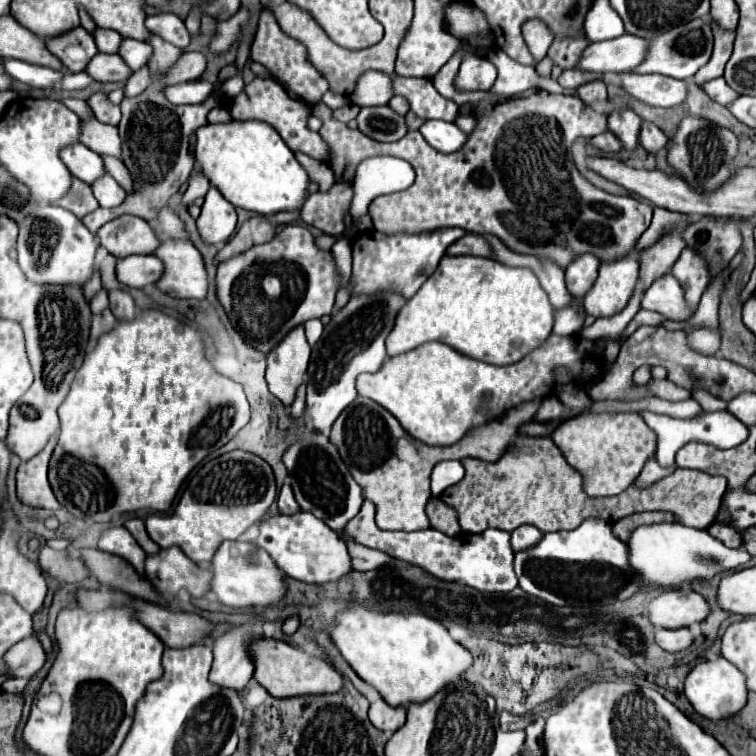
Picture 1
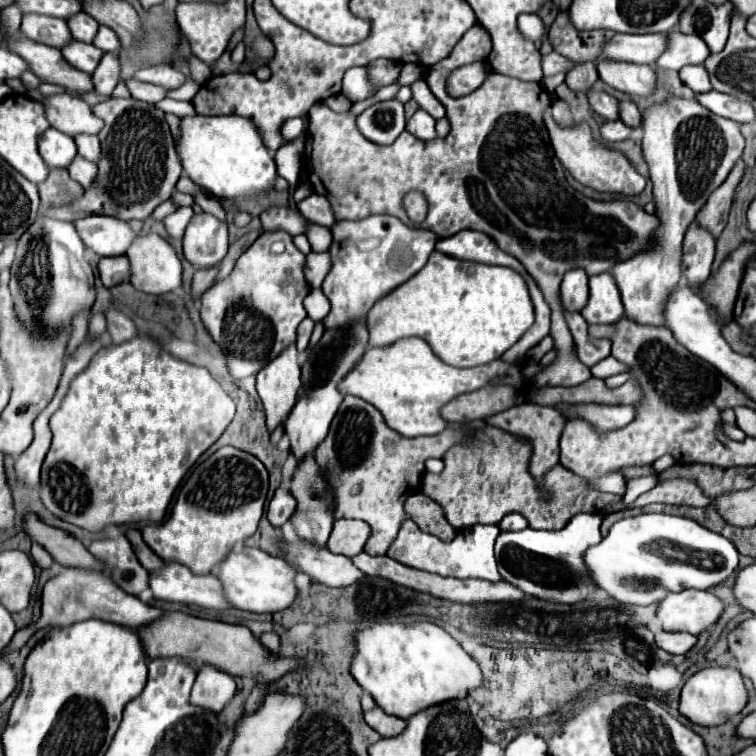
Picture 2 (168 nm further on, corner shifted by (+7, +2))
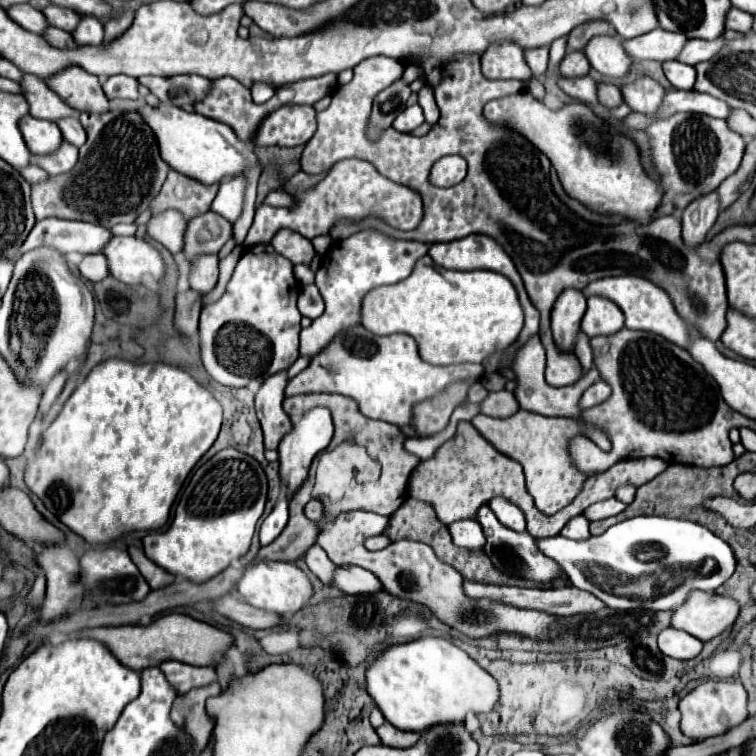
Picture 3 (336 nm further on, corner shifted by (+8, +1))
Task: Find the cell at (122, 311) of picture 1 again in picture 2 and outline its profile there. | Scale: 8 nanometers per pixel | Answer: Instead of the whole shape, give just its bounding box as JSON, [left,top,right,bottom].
[106,309,138,343]

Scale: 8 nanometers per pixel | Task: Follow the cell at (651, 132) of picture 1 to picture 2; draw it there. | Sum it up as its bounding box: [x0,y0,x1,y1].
[620,101,642,127]

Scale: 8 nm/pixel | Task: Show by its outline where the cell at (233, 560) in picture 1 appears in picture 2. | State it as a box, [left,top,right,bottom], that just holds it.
[218,547,298,613]

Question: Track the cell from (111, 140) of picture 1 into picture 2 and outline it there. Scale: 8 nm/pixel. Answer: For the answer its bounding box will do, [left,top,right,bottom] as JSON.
[42,93,102,135]

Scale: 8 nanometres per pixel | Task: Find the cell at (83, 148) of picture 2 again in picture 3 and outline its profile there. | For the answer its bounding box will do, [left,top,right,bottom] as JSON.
[57,120,87,148]

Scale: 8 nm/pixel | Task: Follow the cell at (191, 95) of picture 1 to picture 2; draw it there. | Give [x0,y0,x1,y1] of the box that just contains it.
[124,77,166,103]

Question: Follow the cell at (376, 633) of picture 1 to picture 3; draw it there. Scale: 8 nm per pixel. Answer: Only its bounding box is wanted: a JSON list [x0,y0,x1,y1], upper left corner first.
[365,636,499,732]

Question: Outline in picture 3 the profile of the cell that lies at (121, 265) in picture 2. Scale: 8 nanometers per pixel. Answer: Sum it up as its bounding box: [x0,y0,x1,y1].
[79,254,109,282]

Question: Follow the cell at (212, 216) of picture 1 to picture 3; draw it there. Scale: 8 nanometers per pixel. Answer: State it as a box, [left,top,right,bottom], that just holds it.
[189,254,219,294]

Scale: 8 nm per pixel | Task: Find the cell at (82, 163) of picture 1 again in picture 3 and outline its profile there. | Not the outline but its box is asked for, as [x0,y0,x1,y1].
[21,116,63,156]

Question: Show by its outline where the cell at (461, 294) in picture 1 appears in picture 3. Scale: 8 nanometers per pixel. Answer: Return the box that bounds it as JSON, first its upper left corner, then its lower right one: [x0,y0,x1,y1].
[361,256,523,366]

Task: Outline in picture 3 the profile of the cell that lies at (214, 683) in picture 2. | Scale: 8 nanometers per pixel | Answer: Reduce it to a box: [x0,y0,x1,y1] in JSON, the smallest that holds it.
[173,682,223,752]

